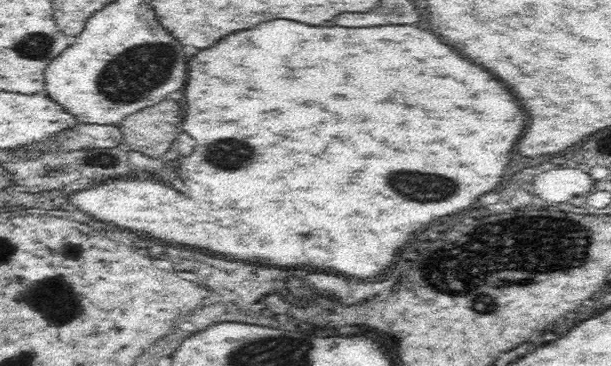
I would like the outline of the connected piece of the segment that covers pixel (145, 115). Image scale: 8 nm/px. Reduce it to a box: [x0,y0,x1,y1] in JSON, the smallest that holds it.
[117,98,182,168]

